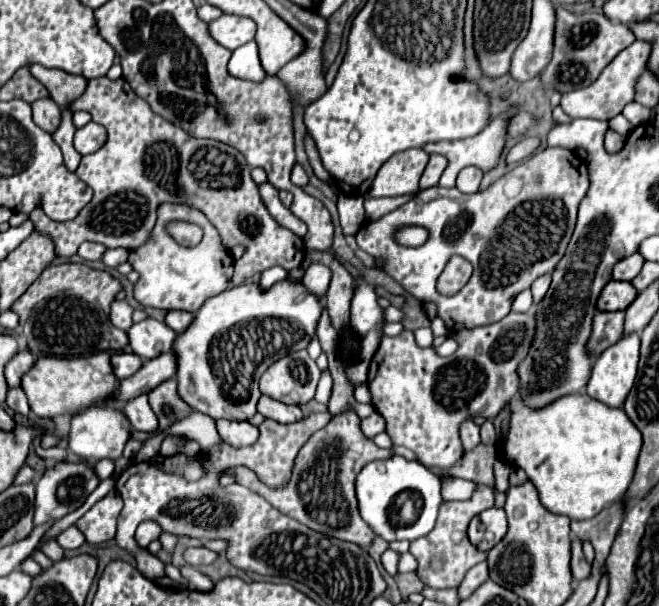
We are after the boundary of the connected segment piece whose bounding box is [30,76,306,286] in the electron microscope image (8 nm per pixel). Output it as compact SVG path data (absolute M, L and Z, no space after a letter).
M106 76L88 80L86 92L72 104L74 110L86 110L92 114L92 120L102 124L108 130L108 142L94 154L88 154L82 158L82 166L78 166L76 176L84 180L88 186L94 190L92 202L74 218L68 222L54 222L50 220L42 208L34 208L30 212L30 220L40 232L46 232L54 238L56 242L56 254L58 256L72 256L76 254L78 246L86 240L100 242L108 248L140 248L146 244L146 240L152 236L154 224L152 220L156 218L156 208L162 202L186 202L190 206L196 206L202 210L208 220L216 226L220 232L222 244L224 246L244 246L244 254L240 260L234 264L234 278L232 284L238 286L242 284L248 276L260 274L272 266L282 266L286 272L292 272L302 266L304 262L304 240L298 238L294 232L288 228L280 226L266 210L258 186L250 176L250 168L244 160L244 156L218 140L200 140L188 136L182 128L176 128L162 116L154 114L148 106L146 100L134 96L130 84L120 78L116 82L108 80Z

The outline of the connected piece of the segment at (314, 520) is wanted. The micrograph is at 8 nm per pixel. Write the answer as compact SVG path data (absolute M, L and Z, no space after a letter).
M344 412L334 416L322 430L314 432L308 438L308 442L300 448L288 484L280 488L270 488L268 484L258 480L254 470L246 466L228 468L222 474L232 474L236 478L236 484L242 484L252 492L264 496L274 508L302 522L304 526L322 532L326 536L348 540L366 548L372 542L374 532L358 514L358 504L354 496L354 478L364 464L390 456L392 456L390 450L378 448L370 438L362 434L360 418L354 412Z

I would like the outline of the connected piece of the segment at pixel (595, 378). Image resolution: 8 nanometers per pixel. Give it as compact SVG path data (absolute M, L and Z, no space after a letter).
M622 336L616 344L606 348L592 366L592 376L588 380L588 396L620 408L634 384L638 370L640 336Z

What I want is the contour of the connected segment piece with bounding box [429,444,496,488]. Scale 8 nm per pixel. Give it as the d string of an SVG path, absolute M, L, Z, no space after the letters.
M480 444L472 452L464 452L462 460L448 470L429 468L437 476L442 474L452 474L460 478L468 478L476 484L488 484L494 488L494 460L496 460L496 450L494 446Z

